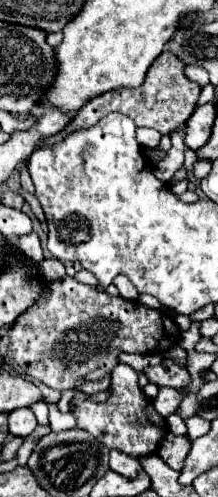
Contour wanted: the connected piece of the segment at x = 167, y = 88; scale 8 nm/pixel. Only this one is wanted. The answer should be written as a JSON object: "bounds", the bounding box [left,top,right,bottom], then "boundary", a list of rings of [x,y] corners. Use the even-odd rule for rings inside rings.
{"bounds":[41,50,201,146],"boundary":[[[165,50],[149,66],[149,72],[147,72],[141,88],[133,88],[133,92],[107,92],[105,96],[99,96],[97,100],[89,100],[89,104],[85,104],[85,108],[81,108],[81,112],[77,112],[77,116],[71,120],[71,124],[63,132],[59,132],[53,138],[47,138],[41,146],[51,146],[51,144],[63,140],[63,136],[67,136],[69,132],[73,132],[77,128],[93,126],[109,112],[121,112],[121,114],[129,116],[137,126],[147,126],[147,128],[159,130],[161,134],[171,134],[179,124],[187,122],[187,118],[193,114],[199,92],[201,92],[199,84],[191,82],[183,74],[181,60],[175,54],[171,54],[169,50]]]}

